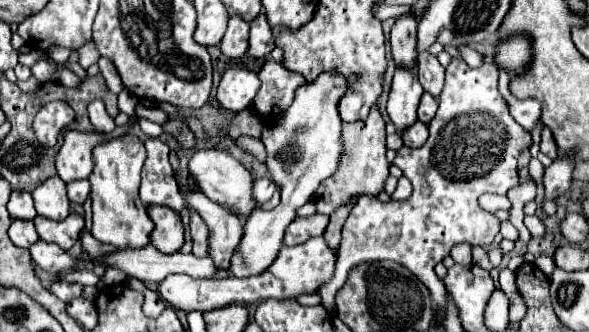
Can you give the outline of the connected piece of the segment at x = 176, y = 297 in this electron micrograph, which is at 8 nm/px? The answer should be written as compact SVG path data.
M314 237L296 247L282 247L276 261L260 275L254 275L248 279L238 279L238 277L192 279L188 275L168 275L160 283L158 293L172 307L184 313L190 313L190 311L206 313L210 309L216 309L218 305L230 305L230 303L252 305L256 301L266 301L266 299L284 301L284 299L298 299L300 295L314 295L322 289L322 285L326 285L334 277L334 267L336 267L334 251L326 247L324 237Z

